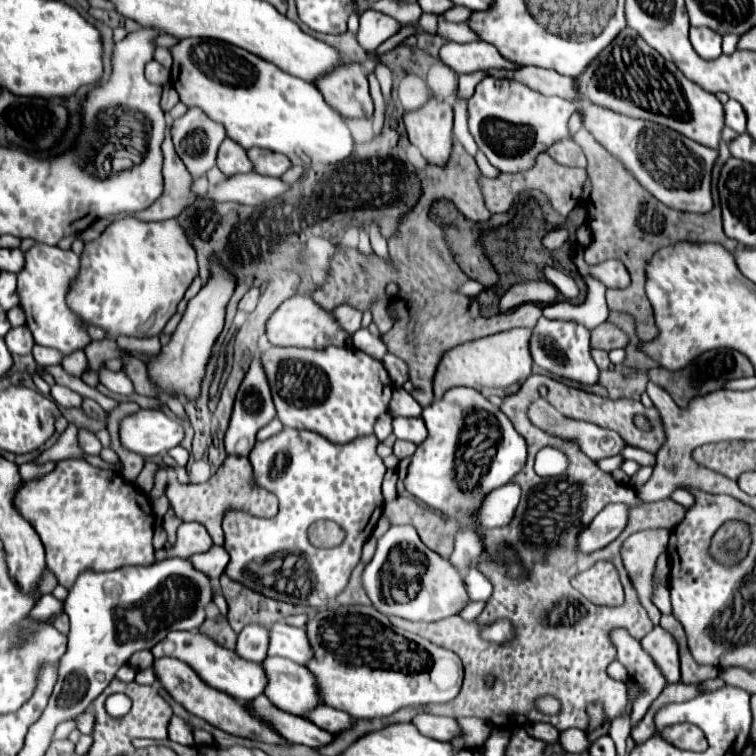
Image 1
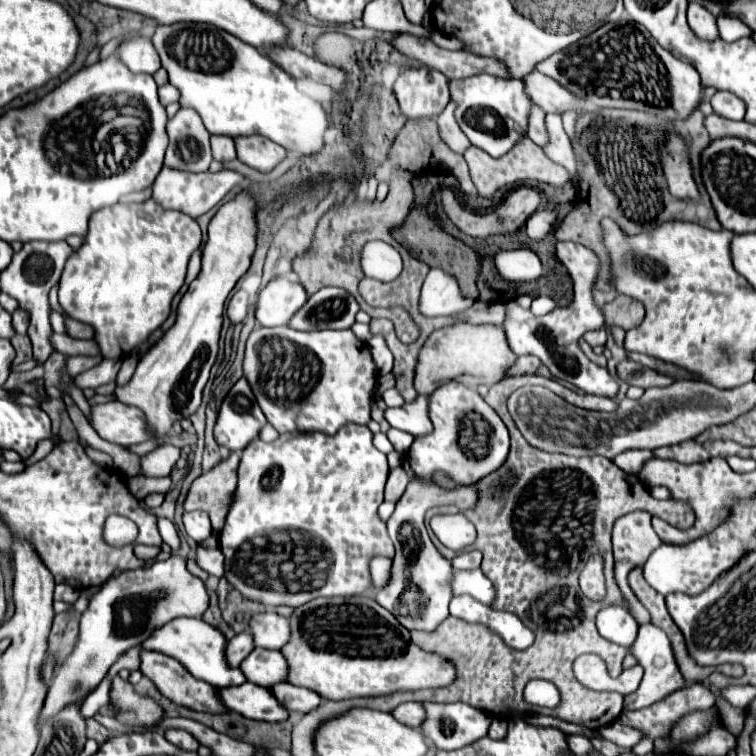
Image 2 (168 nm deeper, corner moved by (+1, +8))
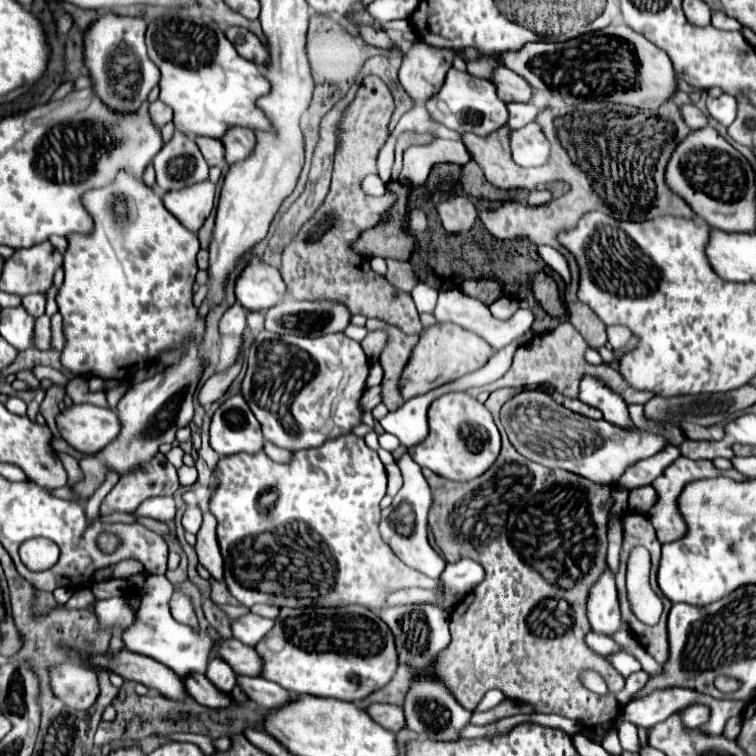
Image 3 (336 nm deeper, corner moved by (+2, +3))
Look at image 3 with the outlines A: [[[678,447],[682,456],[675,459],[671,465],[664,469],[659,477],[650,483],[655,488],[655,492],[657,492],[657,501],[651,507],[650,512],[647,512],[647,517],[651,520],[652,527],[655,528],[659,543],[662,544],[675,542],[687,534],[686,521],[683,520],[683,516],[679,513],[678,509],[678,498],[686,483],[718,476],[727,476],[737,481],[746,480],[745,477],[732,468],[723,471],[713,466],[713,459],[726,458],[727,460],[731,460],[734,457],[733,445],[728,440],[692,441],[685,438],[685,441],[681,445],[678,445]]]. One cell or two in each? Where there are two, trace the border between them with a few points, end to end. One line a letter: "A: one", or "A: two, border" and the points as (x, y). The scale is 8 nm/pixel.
A: two, border (682, 456), (697, 459), (711, 460)

